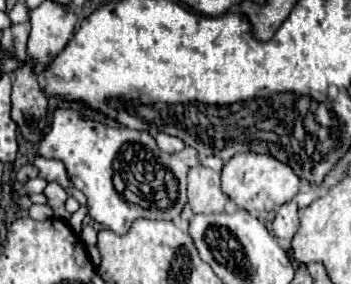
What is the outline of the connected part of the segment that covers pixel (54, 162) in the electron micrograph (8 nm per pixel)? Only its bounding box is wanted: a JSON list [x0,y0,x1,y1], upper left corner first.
[33,155,71,189]

